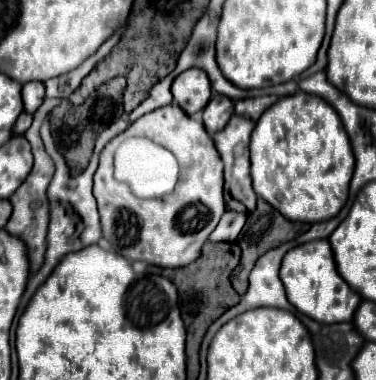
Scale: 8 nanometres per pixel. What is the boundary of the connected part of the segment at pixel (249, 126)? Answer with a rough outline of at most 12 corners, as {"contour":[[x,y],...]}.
{"contour":[[234,115],[218,135],[228,209],[256,207],[248,145],[256,123]]}

